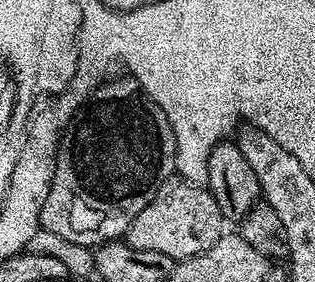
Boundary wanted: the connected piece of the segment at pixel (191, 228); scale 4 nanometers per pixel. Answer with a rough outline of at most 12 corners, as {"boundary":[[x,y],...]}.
{"boundary":[[172,177],[137,213],[133,249],[192,259],[225,234],[206,186]]}

